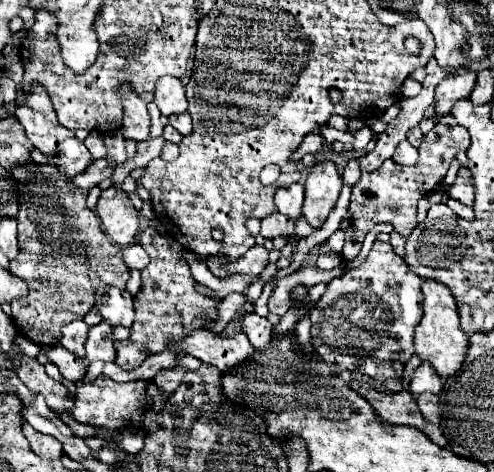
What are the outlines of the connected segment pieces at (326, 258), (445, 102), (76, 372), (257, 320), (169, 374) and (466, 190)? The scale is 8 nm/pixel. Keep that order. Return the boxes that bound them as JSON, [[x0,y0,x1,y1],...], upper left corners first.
[[317,253,341,269],[435,71,477,119],[47,345,87,381],[241,313,273,349],[155,367,185,393],[447,169,473,205]]

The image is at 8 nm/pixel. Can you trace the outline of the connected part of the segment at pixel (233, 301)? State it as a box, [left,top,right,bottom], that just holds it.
[211,295,253,333]

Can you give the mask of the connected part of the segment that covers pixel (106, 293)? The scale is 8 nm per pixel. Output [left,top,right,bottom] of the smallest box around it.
[95,285,135,327]

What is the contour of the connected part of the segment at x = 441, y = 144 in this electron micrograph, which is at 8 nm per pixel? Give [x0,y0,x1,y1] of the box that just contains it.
[341,131,459,261]

